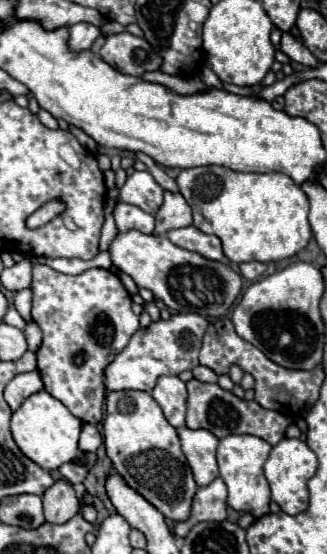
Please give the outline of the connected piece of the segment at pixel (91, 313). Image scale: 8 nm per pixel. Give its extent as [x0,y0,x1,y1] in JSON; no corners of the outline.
[31,265,139,425]

